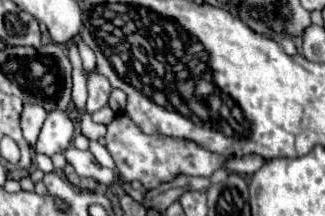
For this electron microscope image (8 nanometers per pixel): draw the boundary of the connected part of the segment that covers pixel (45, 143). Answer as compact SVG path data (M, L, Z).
M49 112L41 128L35 152L47 156L53 156L55 152L65 152L67 146L73 142L73 132L75 126L65 112Z

